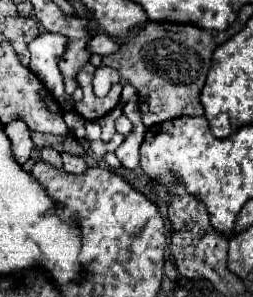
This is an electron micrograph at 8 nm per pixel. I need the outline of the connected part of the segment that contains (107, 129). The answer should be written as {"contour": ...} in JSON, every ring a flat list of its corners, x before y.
{"contour":[[117,106,109,116,103,116,101,120,99,120,99,126,101,126,101,140,103,142,109,142,111,140,111,136,115,134,115,120,117,120,117,116,121,114,121,108]]}

